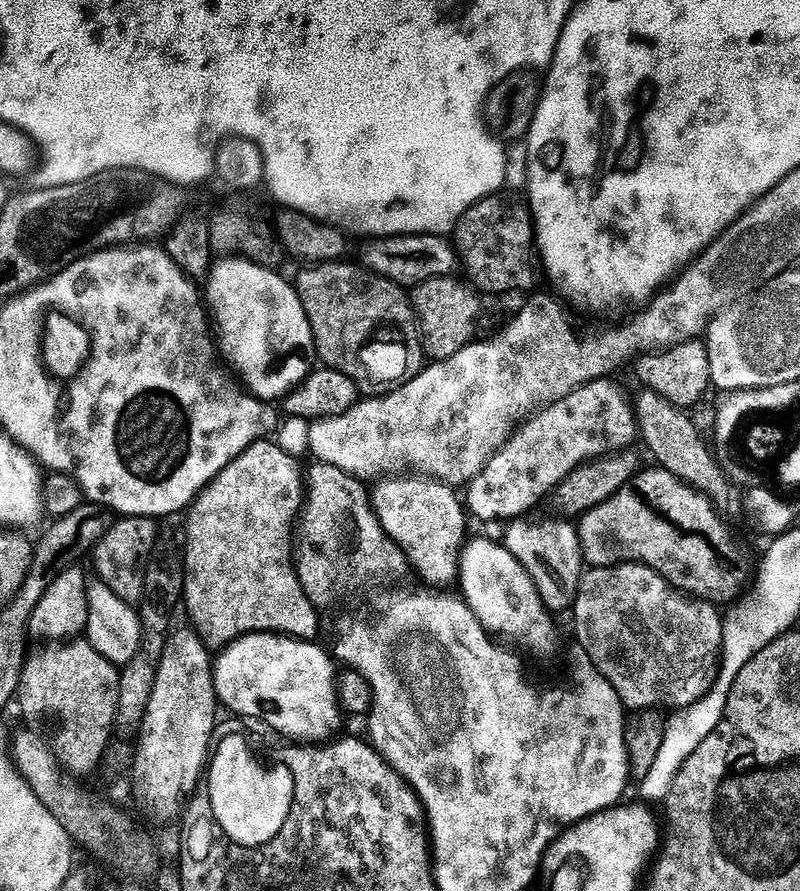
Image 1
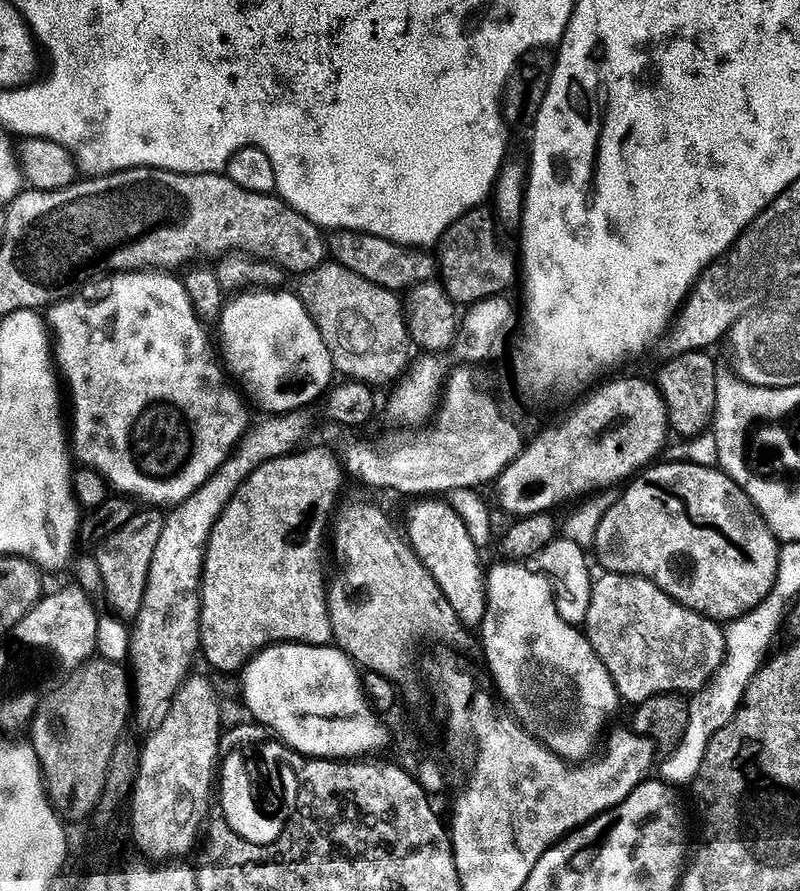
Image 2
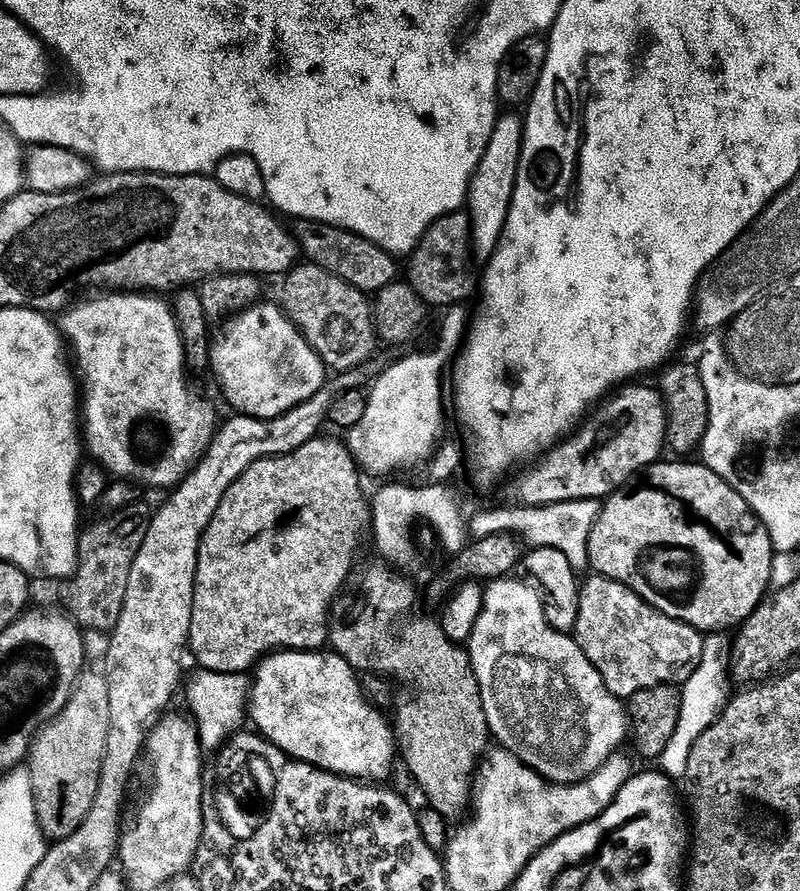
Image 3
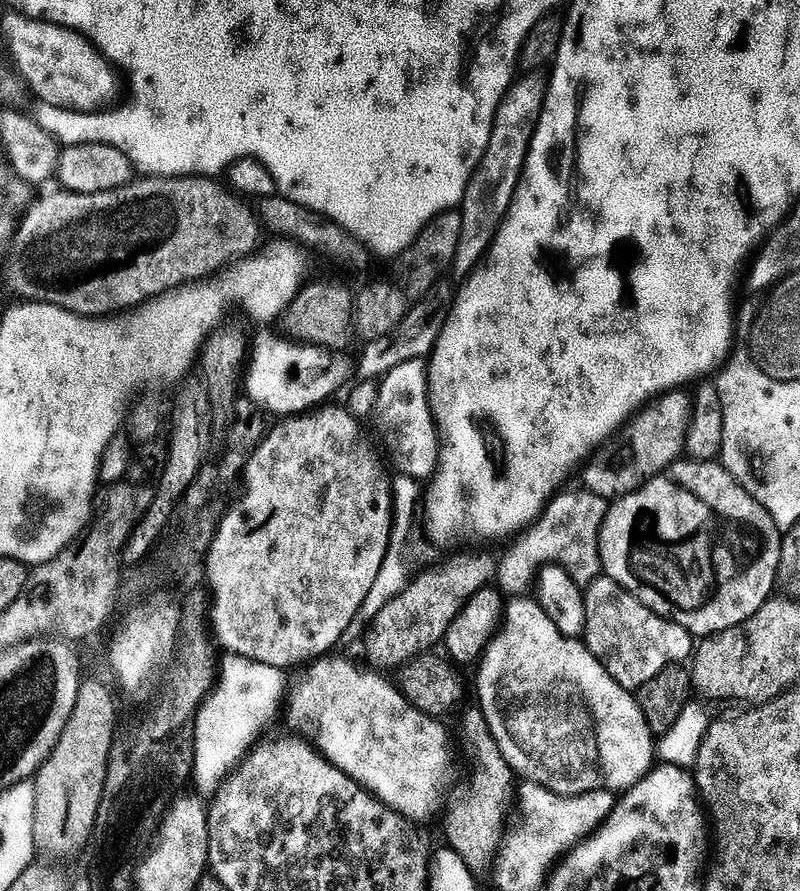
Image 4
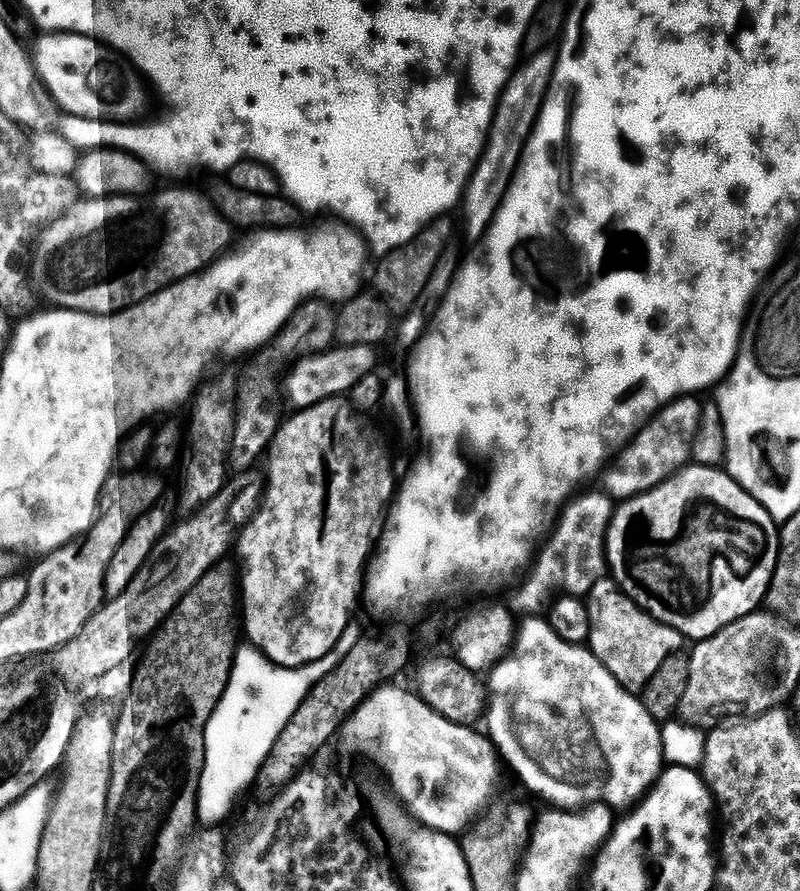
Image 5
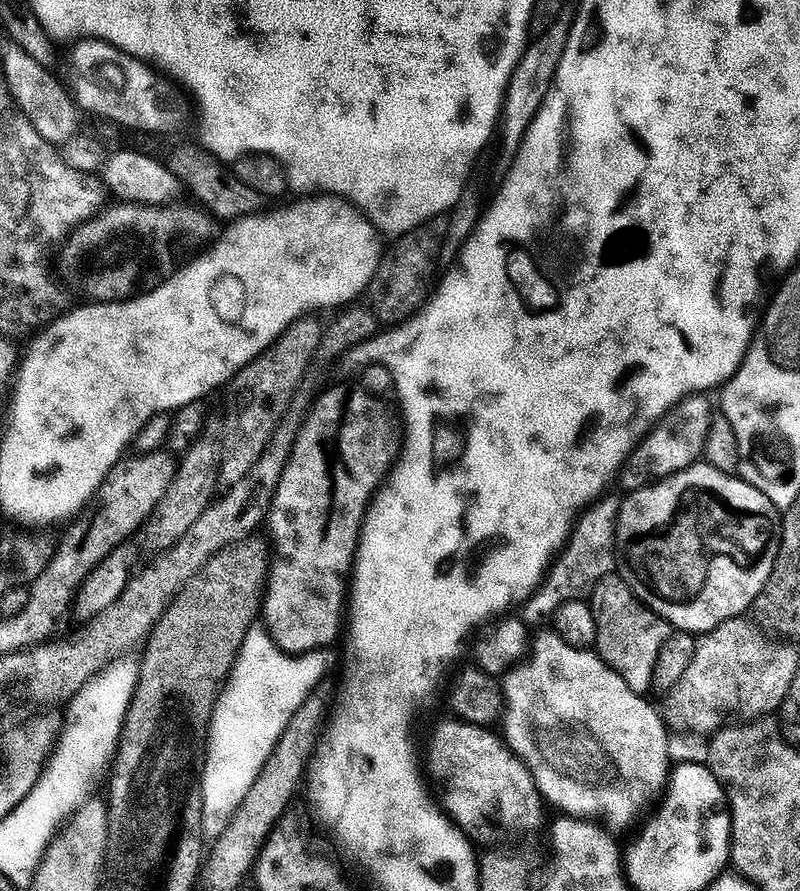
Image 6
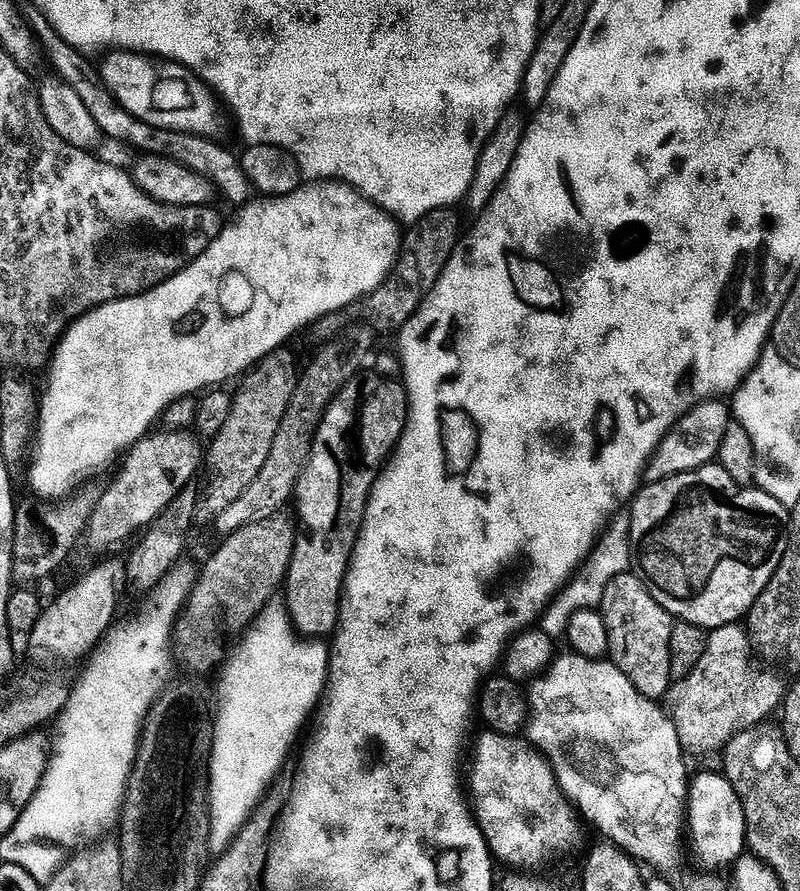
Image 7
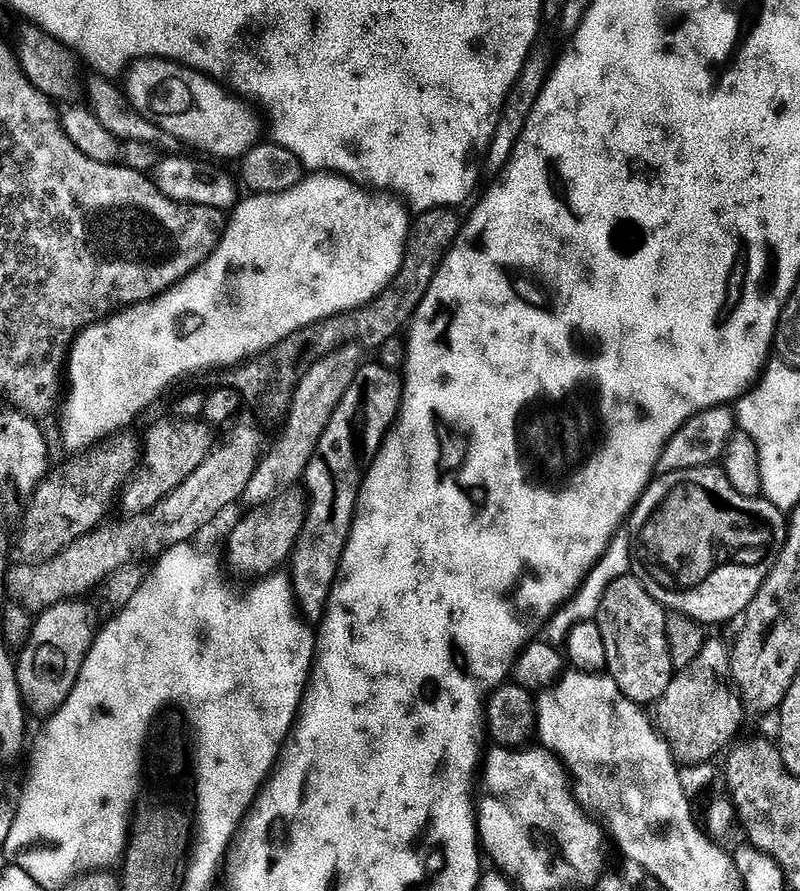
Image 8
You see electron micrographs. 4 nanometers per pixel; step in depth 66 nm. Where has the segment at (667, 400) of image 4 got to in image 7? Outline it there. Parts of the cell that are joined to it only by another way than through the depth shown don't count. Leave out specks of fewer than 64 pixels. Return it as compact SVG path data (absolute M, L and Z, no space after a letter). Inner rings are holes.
M723 399L702 400L688 409L672 428L661 438L655 451L648 459L642 473L649 484L657 484L666 478L674 478L678 474L686 474L690 470L705 468L713 463L720 453L720 446L726 426L730 422L730 408Z

